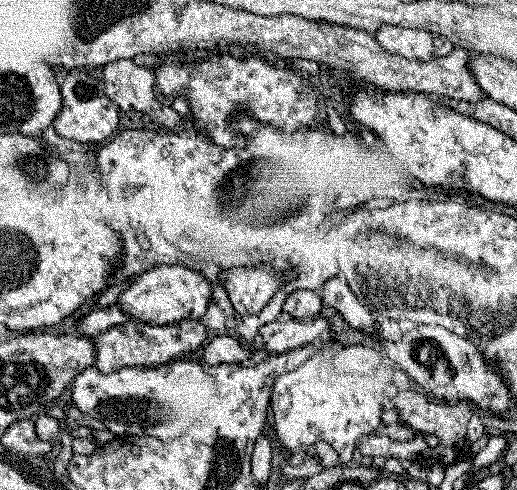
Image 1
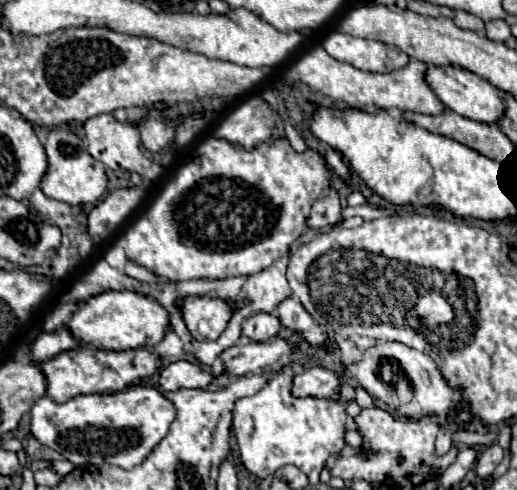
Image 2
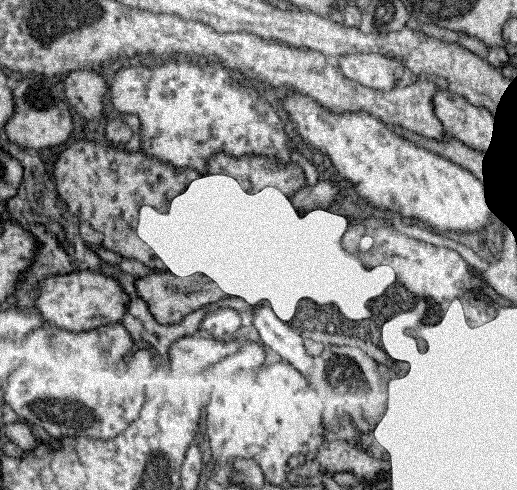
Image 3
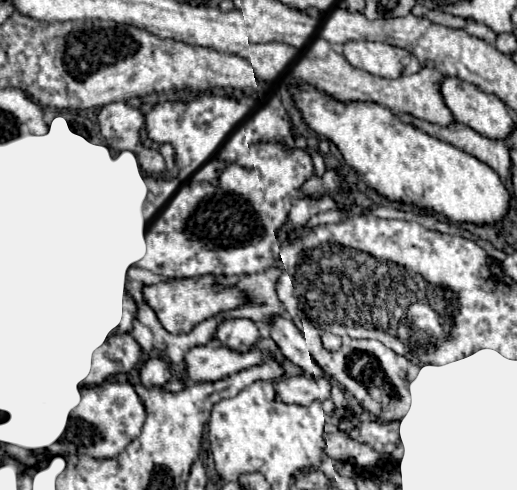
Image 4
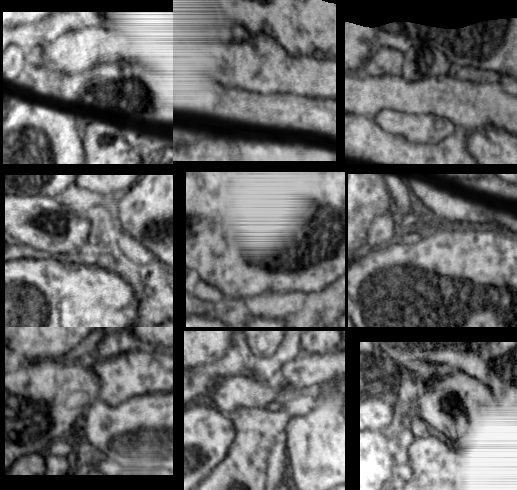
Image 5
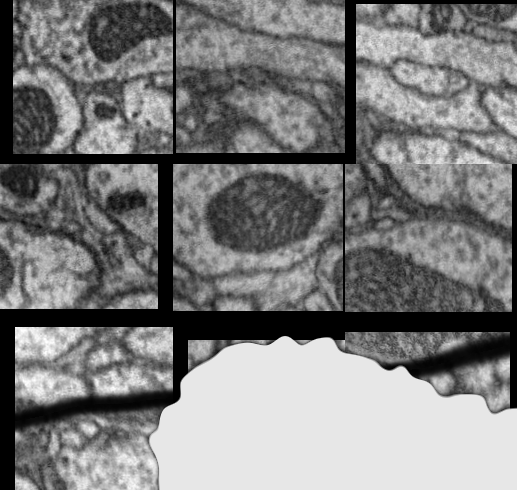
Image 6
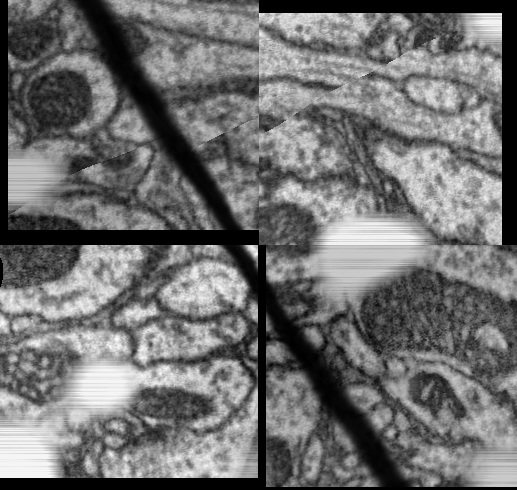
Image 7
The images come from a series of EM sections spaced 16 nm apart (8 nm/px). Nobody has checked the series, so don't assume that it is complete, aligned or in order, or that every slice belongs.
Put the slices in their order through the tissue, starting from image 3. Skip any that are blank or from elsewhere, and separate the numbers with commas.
3, 4, 7, 1, 2, 6, 5

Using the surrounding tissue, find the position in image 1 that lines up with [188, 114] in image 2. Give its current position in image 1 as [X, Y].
[205, 61]

